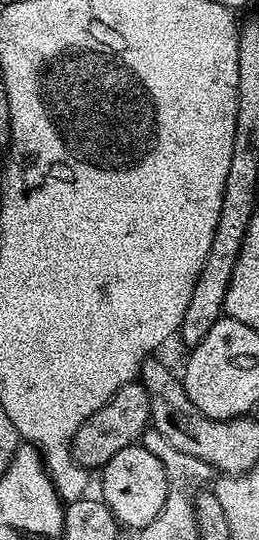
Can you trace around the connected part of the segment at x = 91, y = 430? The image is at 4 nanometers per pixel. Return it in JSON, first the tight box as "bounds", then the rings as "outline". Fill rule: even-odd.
{"bounds":[71,380,151,471],"outline":[[[138,380],[129,382],[125,387],[121,387],[81,427],[77,427],[77,435],[73,435],[71,440],[71,450],[75,464],[88,471],[102,470],[104,465],[117,455],[117,451],[125,451],[125,447],[136,444],[139,437],[151,425],[151,412],[149,411],[149,395],[145,387]]]}

